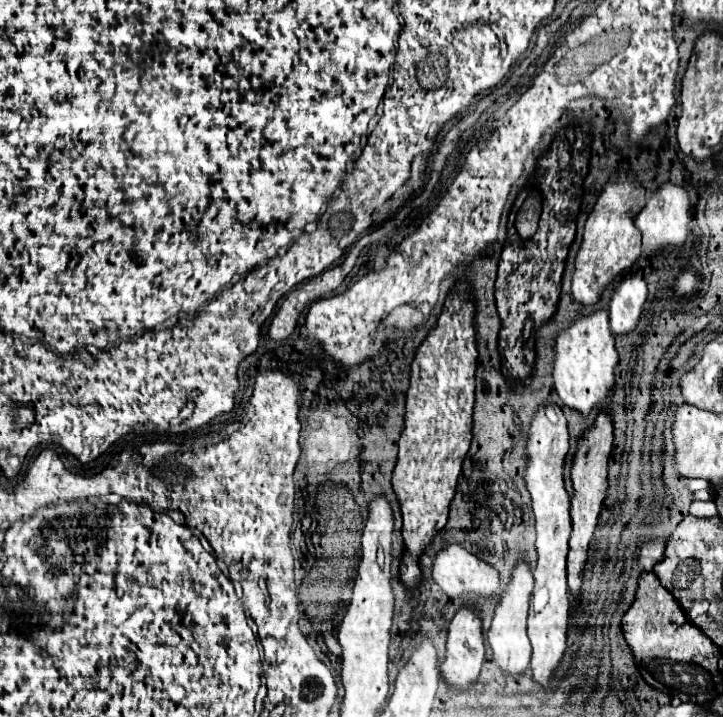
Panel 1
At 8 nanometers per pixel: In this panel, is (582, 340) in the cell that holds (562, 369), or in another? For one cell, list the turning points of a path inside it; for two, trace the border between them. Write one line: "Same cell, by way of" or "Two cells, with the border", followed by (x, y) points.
Same cell, by way of (572, 353)

